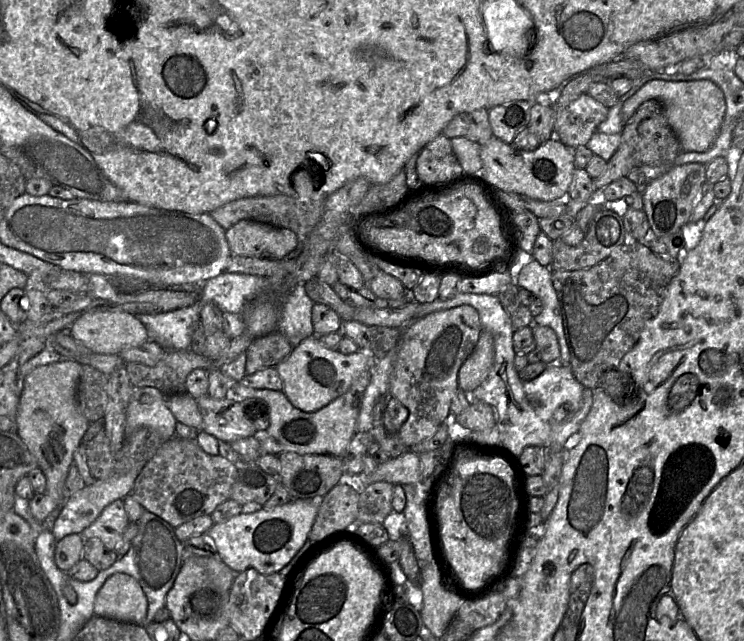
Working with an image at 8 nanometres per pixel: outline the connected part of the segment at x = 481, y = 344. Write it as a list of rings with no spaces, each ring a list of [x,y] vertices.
[[[482,329],[477,344],[458,372],[458,388],[465,393],[477,389],[489,376],[494,364],[494,342],[490,332]]]

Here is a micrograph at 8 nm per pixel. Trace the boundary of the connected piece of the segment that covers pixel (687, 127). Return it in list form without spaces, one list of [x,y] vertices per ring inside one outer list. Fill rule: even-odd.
[[[710,80],[649,81],[624,102],[621,110],[623,126],[642,103],[651,99],[663,104],[667,122],[677,137],[682,152],[704,152],[713,146],[726,110],[723,92],[715,83]]]

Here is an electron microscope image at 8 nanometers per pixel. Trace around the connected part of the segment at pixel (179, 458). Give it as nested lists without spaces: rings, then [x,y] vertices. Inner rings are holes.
[[[178,436],[166,441],[137,477],[132,495],[136,501],[149,511],[176,528],[199,516],[211,515],[214,509],[230,499],[231,487],[236,476],[236,465],[220,455],[204,452],[195,439]]]

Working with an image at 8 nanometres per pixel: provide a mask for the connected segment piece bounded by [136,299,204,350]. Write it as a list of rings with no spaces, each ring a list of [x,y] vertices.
[[[198,299],[192,306],[154,315],[136,315],[145,326],[148,341],[157,343],[164,350],[189,350],[192,334],[200,321],[200,310],[204,303]]]

